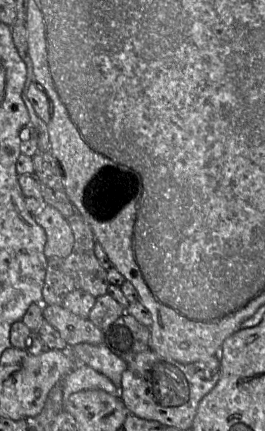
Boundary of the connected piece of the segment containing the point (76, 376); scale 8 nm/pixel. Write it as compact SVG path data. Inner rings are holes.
M76 361L75 369L65 376L61 382L63 388L63 407L72 393L82 390L101 389L111 395L120 397L120 391L109 378L82 362Z

